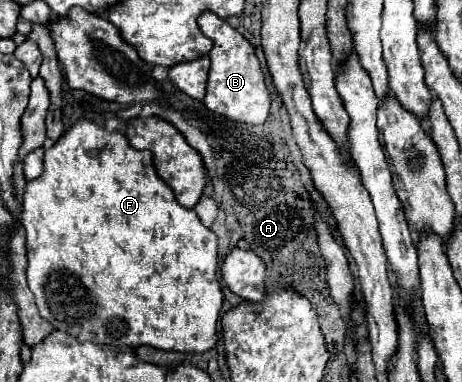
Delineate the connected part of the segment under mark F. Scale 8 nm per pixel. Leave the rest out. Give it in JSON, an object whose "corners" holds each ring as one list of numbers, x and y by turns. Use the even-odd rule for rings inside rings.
{"corners":[[79,120,75,126,71,126,59,140,53,148,45,150,45,172,41,178,37,180,31,180,27,182,25,186,25,194,23,194,23,214,21,214,21,226,25,228,25,234,27,234,27,258,29,258,29,266,27,266,27,282,29,282,29,288,33,290,35,294,35,300,37,300,37,306,39,306,39,314,51,322,57,330,63,330,67,332,69,336,77,338,79,342,95,342,95,344,107,344,107,346,129,346,129,348,137,348,137,346,151,346,151,348,157,348,157,350,175,350,175,352,187,352,187,354,205,354,209,350,215,348,217,344,217,320,219,320,219,312,221,312,221,306,223,306,223,292,221,292,221,284,219,284,219,276,217,276,217,270,219,270,219,262,217,262,217,236,201,224,199,216,195,214,195,210,187,210,183,208,177,200,175,200,175,194,169,190,169,186,165,186,165,182,161,182,161,178,157,178,157,172,153,170,153,156,147,152,147,150,135,150,129,140,119,134,119,132,113,132,109,134,107,130,99,128,95,122,89,122,89,120]]}

